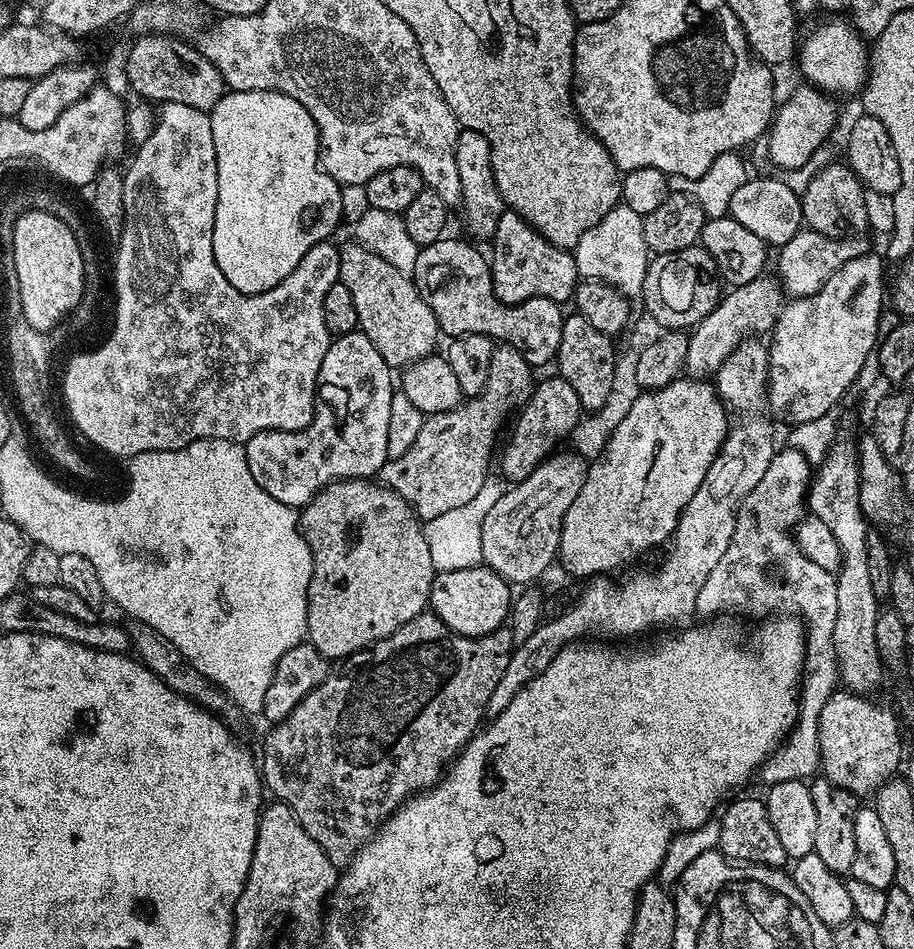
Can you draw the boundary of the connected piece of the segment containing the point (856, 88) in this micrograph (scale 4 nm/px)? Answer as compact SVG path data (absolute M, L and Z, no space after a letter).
M828 18L825 24L820 24L808 37L798 44L798 61L800 72L805 76L811 87L833 97L852 96L861 91L868 83L870 71L870 48L865 37L861 36L851 23L844 18Z

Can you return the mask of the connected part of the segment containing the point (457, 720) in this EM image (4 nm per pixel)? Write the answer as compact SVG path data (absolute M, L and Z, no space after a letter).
M430 610L420 612L414 618L410 618L406 626L402 626L384 640L379 640L377 644L359 652L353 652L343 661L344 669L341 672L333 671L325 676L313 692L306 694L306 698L302 698L302 702L294 706L294 710L285 720L275 721L269 727L272 729L264 736L264 761L261 759L258 764L265 789L271 795L273 792L276 795L273 797L279 803L290 806L294 818L302 822L302 830L306 830L306 834L310 834L310 838L314 838L314 842L322 846L326 858L330 858L337 870L347 868L350 861L360 852L362 845L368 843L380 831L384 821L413 794L427 790L437 783L444 775L446 766L451 765L469 740L476 735L488 712L490 694L494 694L494 686L498 686L498 678L502 678L510 662L513 647L511 627L499 628L485 636L463 636L446 627Z

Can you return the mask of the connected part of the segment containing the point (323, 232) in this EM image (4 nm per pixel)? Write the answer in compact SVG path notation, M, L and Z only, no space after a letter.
M225 91L222 99L211 110L212 129L214 130L214 154L218 158L218 206L214 214L214 262L218 262L218 270L226 274L226 282L237 288L242 294L254 296L262 294L267 288L278 286L286 274L294 274L294 266L306 258L306 250L315 244L323 244L339 224L342 224L344 211L340 189L341 184L320 166L320 135L314 126L314 118L310 118L310 110L302 106L302 102L294 102L286 94L277 92L234 92Z

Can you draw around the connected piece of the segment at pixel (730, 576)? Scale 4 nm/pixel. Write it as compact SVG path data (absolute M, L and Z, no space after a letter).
M784 446L776 453L776 457L770 462L770 466L766 469L766 475L762 477L762 482L758 482L758 486L754 486L754 490L750 490L750 494L746 494L746 498L741 502L740 509L736 511L736 525L734 526L734 538L730 542L730 546L726 550L726 554L722 554L722 559L718 561L718 566L714 566L714 570L710 570L710 578L706 578L706 583L702 585L702 590L698 590L698 598L696 599L696 616L700 618L716 618L721 614L732 614L728 612L749 612L752 616L760 616L756 618L768 618L773 614L791 614L799 618L806 633L806 677L802 682L802 693L799 698L800 715L796 717L796 725L791 732L784 737L779 748L765 760L764 764L758 769L759 779L765 780L765 785L771 786L778 782L790 782L791 780L807 781L809 778L817 775L820 767L820 742L818 736L819 718L822 714L822 708L826 706L826 702L832 697L832 693L837 691L838 685L842 680L842 665L836 655L836 646L834 644L834 624L838 622L838 586L833 573L822 570L822 566L816 565L813 560L806 558L806 554L802 552L796 545L794 529L806 515L806 497L810 487L810 481L814 476L813 465L802 453L791 446Z

